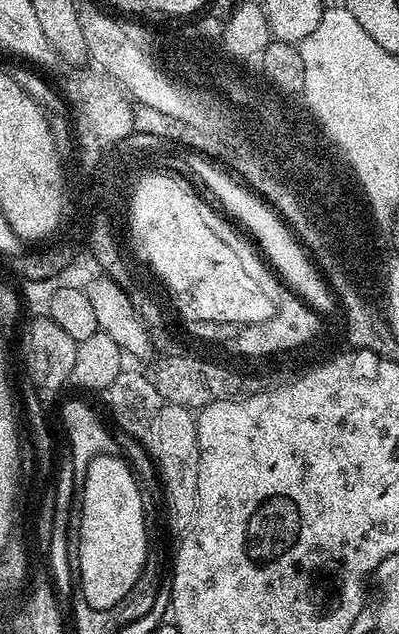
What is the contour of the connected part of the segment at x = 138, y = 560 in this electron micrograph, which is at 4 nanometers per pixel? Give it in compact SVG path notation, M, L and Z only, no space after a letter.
M98 455L86 468L82 492L82 526L80 540L81 578L78 588L94 609L110 610L122 601L134 588L150 551L148 526L144 523L144 498L132 470L123 462L123 457Z

